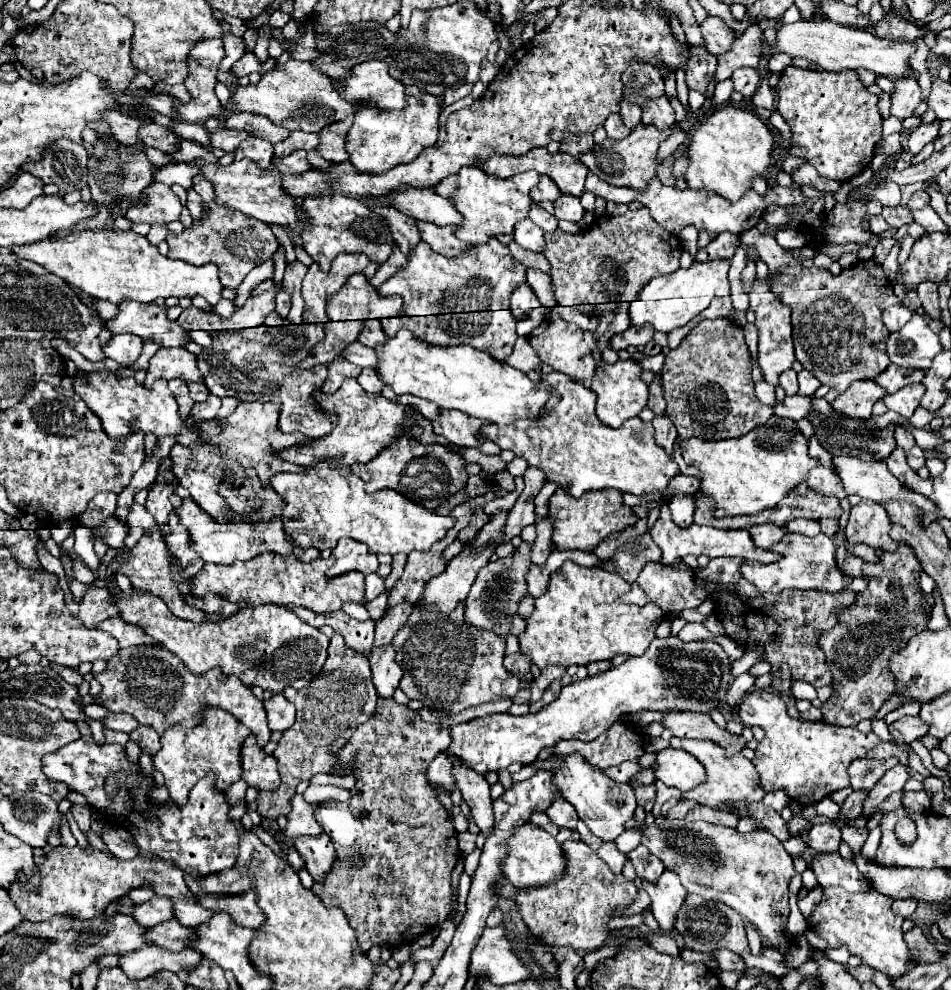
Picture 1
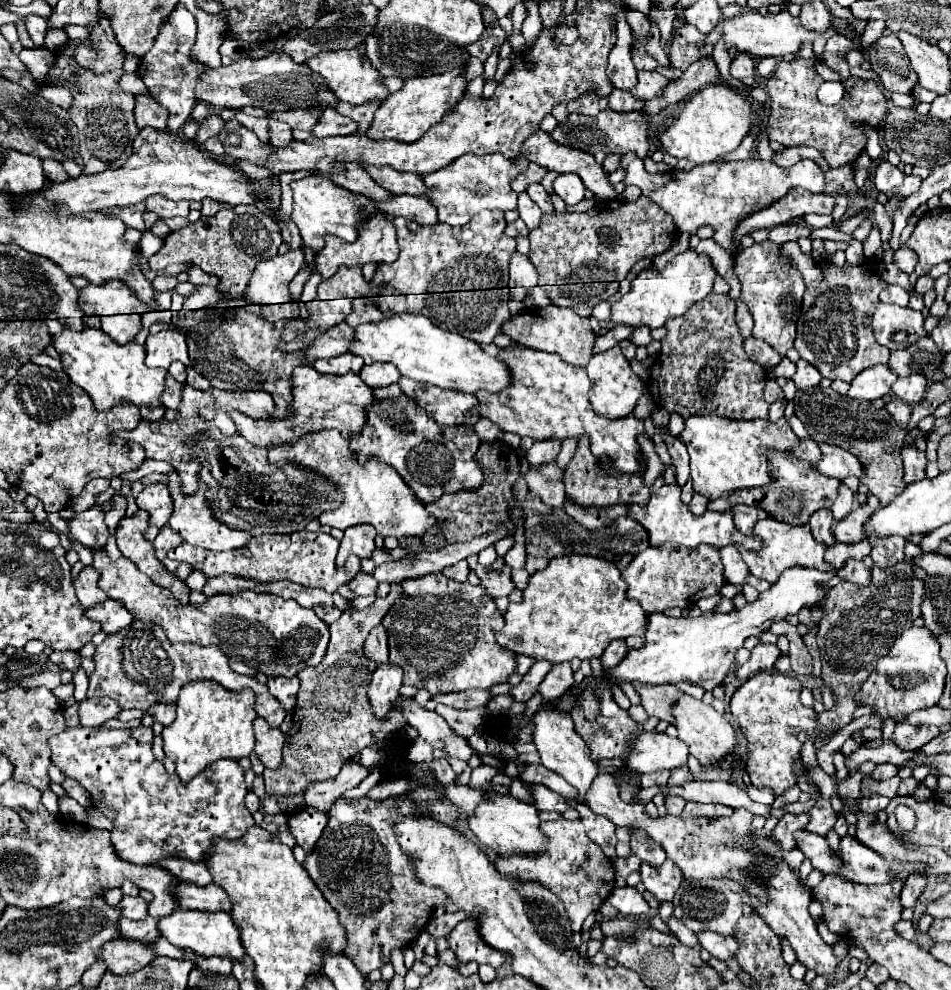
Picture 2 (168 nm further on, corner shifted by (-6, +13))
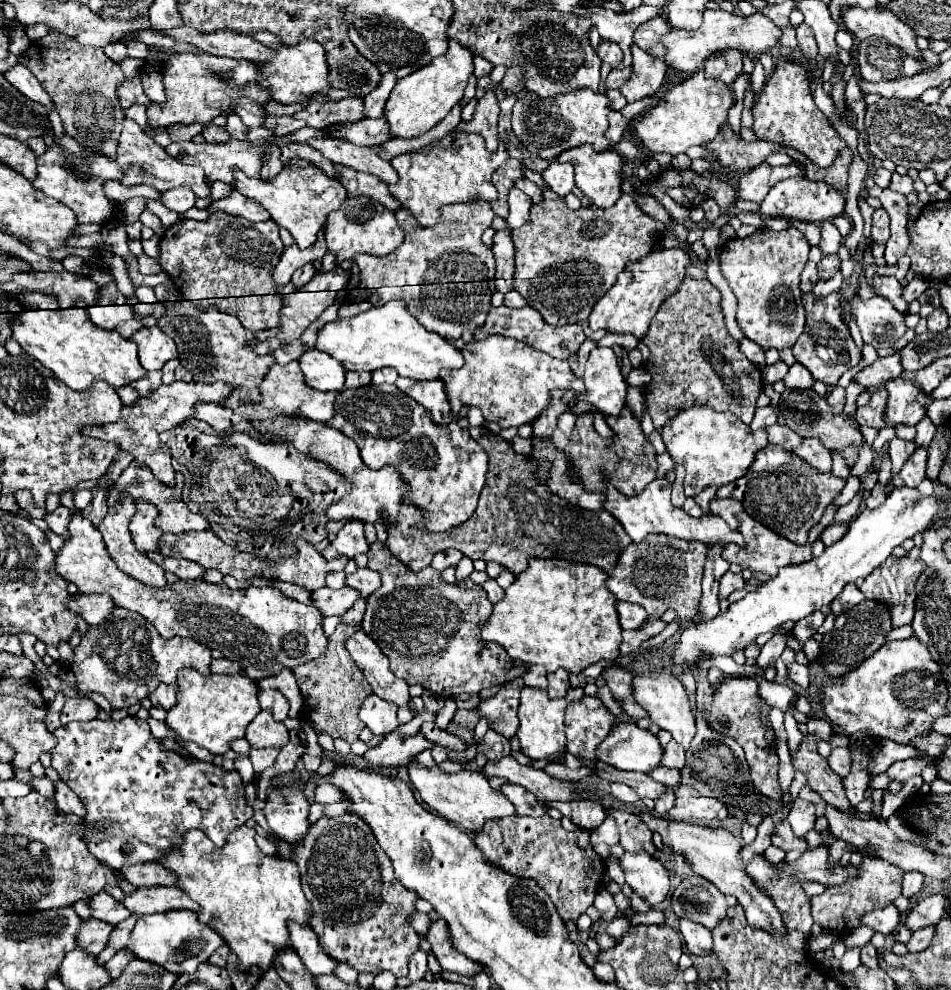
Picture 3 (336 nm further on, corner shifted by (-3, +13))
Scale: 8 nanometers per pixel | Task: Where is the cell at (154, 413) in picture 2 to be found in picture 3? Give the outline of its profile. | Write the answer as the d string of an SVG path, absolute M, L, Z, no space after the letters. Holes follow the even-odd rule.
M123 386L123 388L119 388L117 392L119 392L121 402L123 402L125 406L133 406L133 404L139 400L139 392L137 392L133 386Z

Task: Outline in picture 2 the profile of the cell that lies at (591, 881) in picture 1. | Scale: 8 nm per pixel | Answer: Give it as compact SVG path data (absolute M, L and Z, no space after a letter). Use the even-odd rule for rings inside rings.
M558 818L552 822L540 822L540 832L548 838L548 848L540 854L512 854L512 856L498 856L494 866L498 872L506 874L508 878L518 878L520 882L536 880L544 882L562 902L570 916L572 930L580 932L582 922L590 912L610 896L615 882L614 863L605 856L590 838L586 838L584 826L578 820Z

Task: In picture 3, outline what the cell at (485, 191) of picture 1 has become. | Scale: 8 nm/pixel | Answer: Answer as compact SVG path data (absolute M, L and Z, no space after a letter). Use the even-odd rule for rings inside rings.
M457 134L455 150L417 150L411 154L401 154L391 160L391 166L399 172L399 182L389 184L391 194L411 210L421 226L435 226L441 216L441 208L449 204L471 204L471 202L493 202L499 198L491 176L493 172L507 162L507 148L501 142L497 152L489 152L483 144L483 138L477 134Z

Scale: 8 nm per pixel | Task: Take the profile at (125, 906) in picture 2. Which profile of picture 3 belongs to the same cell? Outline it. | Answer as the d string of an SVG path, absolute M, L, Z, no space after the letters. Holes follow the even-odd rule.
M101 890L99 894L95 894L91 898L91 908L93 908L93 918L99 918L99 920L111 922L111 924L119 924L131 916L131 912L105 890Z

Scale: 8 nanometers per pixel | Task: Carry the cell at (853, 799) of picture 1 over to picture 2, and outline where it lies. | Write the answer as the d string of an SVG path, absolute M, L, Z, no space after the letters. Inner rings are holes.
M880 764L880 766L876 766L876 770L874 770L872 778L890 780L890 778L892 778L892 776L896 776L896 774L898 774L898 766L894 766L894 764Z

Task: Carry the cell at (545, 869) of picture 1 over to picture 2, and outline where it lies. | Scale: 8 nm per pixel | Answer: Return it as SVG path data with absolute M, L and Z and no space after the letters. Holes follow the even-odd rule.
M484 792L480 804L474 808L474 816L466 818L470 830L478 838L484 848L492 848L496 854L538 854L546 850L546 836L538 830L540 818L538 810L532 804L516 800L514 796L506 794L490 794Z

